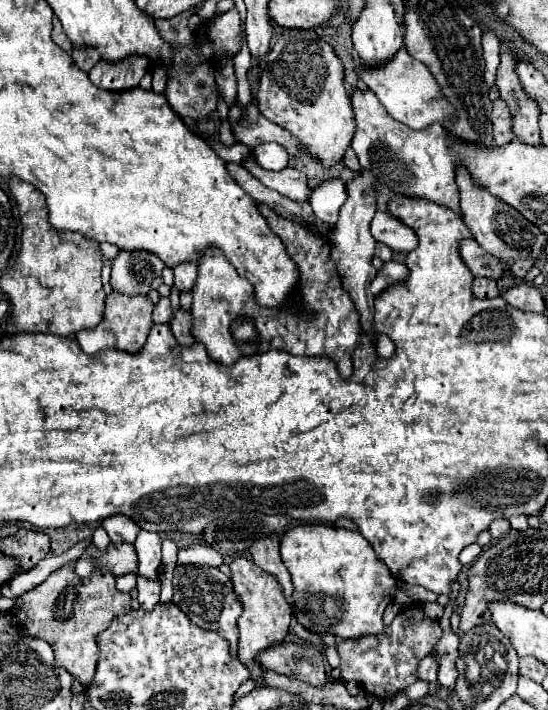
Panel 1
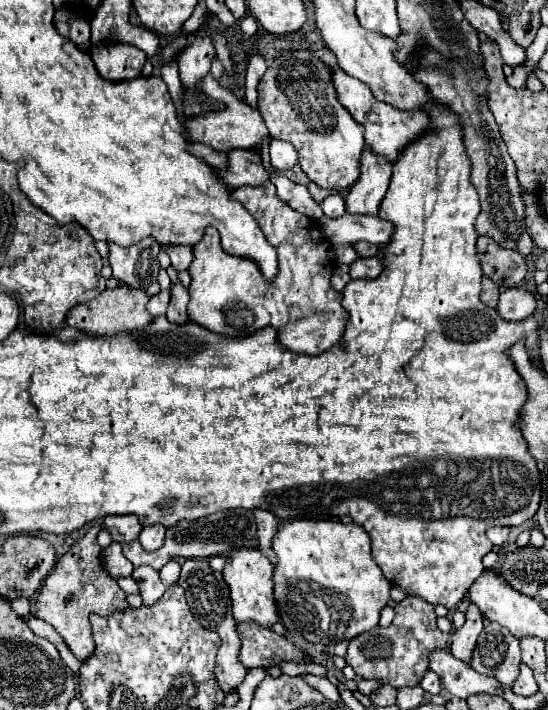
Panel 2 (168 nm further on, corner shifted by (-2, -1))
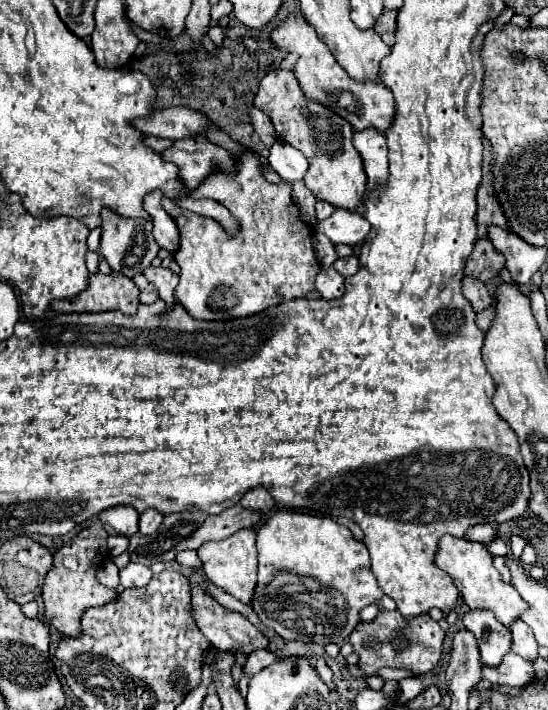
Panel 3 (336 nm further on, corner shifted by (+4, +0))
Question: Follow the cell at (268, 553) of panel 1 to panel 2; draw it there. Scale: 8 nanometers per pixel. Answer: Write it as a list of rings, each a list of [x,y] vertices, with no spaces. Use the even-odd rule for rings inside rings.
[[[255,510],[253,514],[255,514],[255,520],[257,520],[259,552],[261,552],[261,554],[265,554],[273,566],[277,566],[277,554],[273,552],[271,542],[273,542],[273,536],[277,534],[279,520],[277,520],[271,512],[265,512],[265,510]]]

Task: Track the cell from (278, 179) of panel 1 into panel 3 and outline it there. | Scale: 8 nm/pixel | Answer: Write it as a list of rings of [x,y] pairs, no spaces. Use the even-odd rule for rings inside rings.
[[[205,137],[173,141],[173,145],[165,149],[161,157],[179,167],[179,177],[183,179],[183,185],[187,187],[187,191],[193,191],[195,187],[199,187],[199,183],[215,167],[235,171],[235,159],[229,155],[229,151],[209,143]]]

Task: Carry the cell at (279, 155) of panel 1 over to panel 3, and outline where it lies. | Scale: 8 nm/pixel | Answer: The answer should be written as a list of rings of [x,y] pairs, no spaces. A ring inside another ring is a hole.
[[[275,141],[269,153],[269,167],[285,181],[293,183],[303,179],[307,173],[307,159],[301,151],[291,147],[289,143]]]

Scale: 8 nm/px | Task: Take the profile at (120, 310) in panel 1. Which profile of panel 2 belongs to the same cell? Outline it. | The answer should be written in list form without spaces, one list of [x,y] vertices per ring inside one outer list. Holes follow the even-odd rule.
[[[117,286],[113,290],[101,292],[91,302],[75,306],[67,314],[65,322],[71,328],[77,328],[77,330],[91,334],[91,336],[115,336],[121,332],[137,332],[137,330],[145,330],[153,320],[147,312],[147,302],[149,302],[149,296],[143,290],[129,288],[129,286]]]

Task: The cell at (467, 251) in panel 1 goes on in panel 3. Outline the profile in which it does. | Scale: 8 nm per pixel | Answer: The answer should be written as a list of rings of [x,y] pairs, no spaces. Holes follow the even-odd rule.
[[[481,239],[473,247],[473,253],[467,257],[465,275],[471,275],[471,277],[487,283],[487,281],[493,281],[503,267],[505,267],[503,255],[499,255],[487,239]]]

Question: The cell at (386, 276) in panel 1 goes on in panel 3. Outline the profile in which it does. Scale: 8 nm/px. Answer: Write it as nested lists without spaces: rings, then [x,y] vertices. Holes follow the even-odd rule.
[[[349,255],[349,257],[337,259],[333,267],[335,267],[335,271],[339,271],[343,277],[347,277],[347,275],[355,275],[355,271],[359,269],[359,259],[357,259],[355,255]]]

